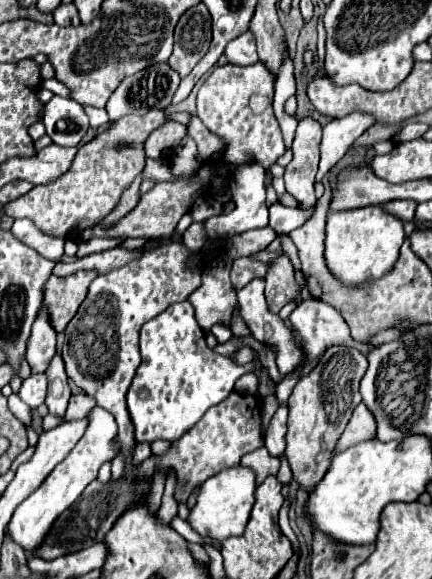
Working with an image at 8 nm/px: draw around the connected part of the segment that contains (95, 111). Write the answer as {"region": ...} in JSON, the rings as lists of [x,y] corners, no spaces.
{"region":[[[83,106],[85,108],[85,114],[89,116],[91,120],[91,128],[99,128],[103,124],[109,122],[109,116],[107,116],[107,110],[103,108],[93,108],[93,106]]]}

